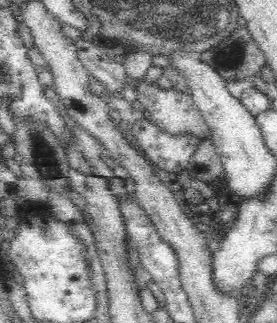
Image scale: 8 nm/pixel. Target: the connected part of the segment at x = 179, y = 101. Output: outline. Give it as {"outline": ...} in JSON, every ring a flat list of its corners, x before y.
{"outline":[[141,78,138,80,136,95,137,100,145,107,144,119,155,124,161,131,171,135,180,135,179,133,188,131,203,139,210,138,211,130,209,126,205,123,200,109,195,107,193,98,187,93,177,92,174,89,163,90,157,84,147,85,146,81]]}

